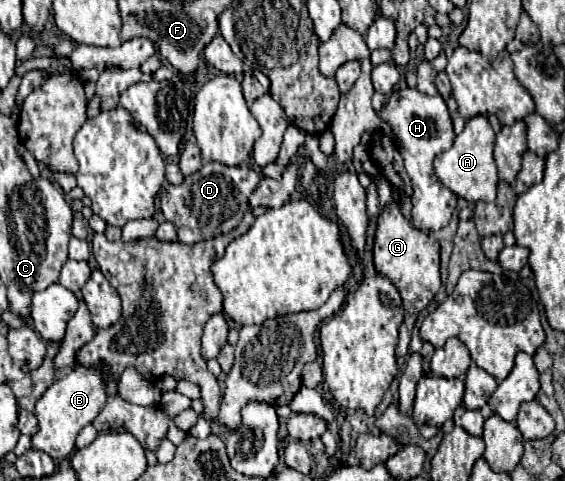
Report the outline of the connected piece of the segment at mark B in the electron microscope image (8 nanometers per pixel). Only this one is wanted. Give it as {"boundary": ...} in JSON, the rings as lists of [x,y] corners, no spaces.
{"boundary":[[[104,362],[84,366],[76,364],[64,378],[52,382],[52,386],[38,398],[36,402],[36,418],[38,418],[38,432],[32,436],[32,448],[44,450],[54,460],[64,460],[74,450],[76,436],[80,430],[94,422],[100,410],[106,406],[106,378],[108,366]]]}

